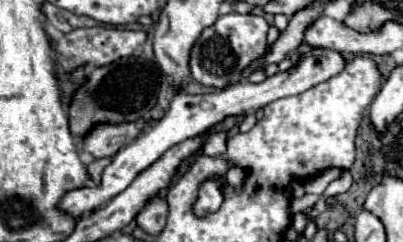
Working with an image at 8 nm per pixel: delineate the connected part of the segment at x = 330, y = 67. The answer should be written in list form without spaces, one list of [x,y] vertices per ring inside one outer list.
[[[312,49],[310,53],[302,55],[290,71],[268,77],[266,81],[262,81],[258,85],[252,85],[248,81],[238,81],[236,85],[232,85],[228,89],[208,93],[208,95],[188,95],[182,89],[176,90],[164,117],[160,121],[156,121],[154,127],[150,127],[148,131],[138,135],[138,139],[134,139],[130,145],[122,147],[112,157],[112,163],[104,169],[102,183],[96,187],[82,187],[82,189],[74,189],[74,191],[66,193],[64,199],[60,201],[60,209],[74,215],[74,217],[80,217],[86,211],[90,213],[90,211],[98,209],[104,201],[122,193],[136,179],[136,175],[140,175],[144,169],[148,169],[152,163],[156,163],[170,147],[186,141],[186,139],[204,135],[208,129],[212,129],[216,123],[220,123],[226,117],[250,113],[250,111],[256,111],[260,107],[276,101],[276,99],[282,99],[288,95],[298,95],[298,93],[338,75],[338,71],[342,71],[342,67],[344,67],[344,57],[340,53],[326,51],[326,49]]]

